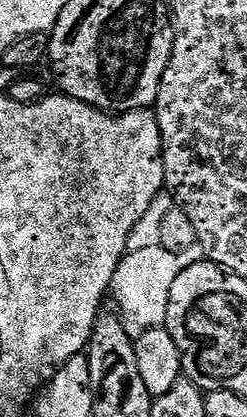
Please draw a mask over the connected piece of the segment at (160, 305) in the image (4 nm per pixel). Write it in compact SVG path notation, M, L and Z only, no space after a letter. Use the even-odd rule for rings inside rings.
M143 248L139 252L128 252L121 259L119 268L113 277L111 298L117 301L115 307L123 328L127 328L129 337L137 339L143 332L164 327L167 320L167 300L171 300L171 284L175 284L179 272L194 261L193 250L187 252L167 252L167 248Z

